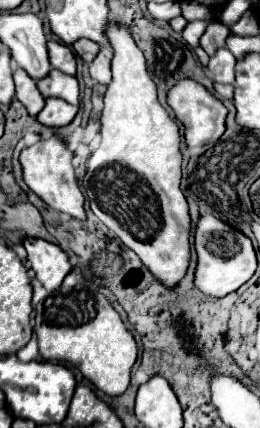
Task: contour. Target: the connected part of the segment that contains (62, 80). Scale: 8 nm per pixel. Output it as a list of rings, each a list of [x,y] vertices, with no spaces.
[[[52,70],[46,78],[38,82],[42,98],[62,98],[68,104],[78,104],[78,80],[60,70]]]

